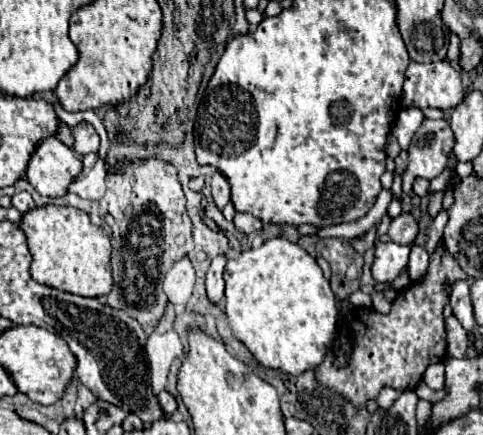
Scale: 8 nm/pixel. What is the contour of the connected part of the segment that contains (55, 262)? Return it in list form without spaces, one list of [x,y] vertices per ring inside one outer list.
[[[42,205],[26,211],[18,227],[24,231],[34,257],[30,267],[34,281],[82,297],[100,297],[112,291],[110,239],[102,227],[90,221],[88,213],[74,207]]]

